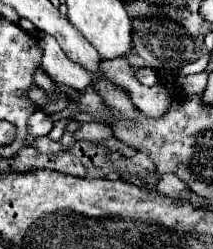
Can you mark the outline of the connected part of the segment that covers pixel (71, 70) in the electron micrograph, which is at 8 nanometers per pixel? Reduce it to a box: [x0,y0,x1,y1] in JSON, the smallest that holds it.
[33,30,97,90]

